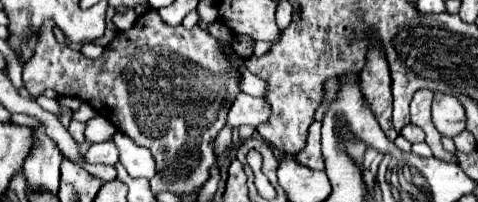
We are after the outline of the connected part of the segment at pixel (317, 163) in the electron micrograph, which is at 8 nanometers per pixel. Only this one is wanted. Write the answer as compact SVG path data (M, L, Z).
M314 121L308 133L308 143L306 147L296 153L296 159L311 169L322 171L325 169L324 159L321 153L321 127L322 123Z

